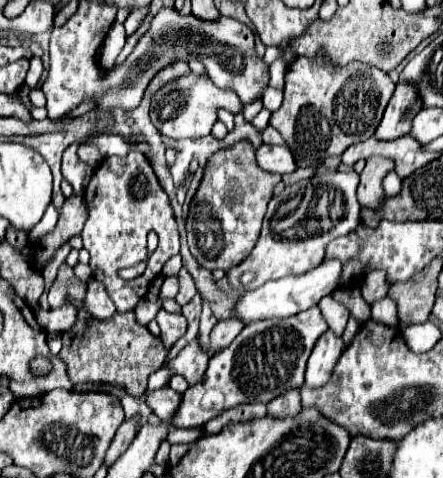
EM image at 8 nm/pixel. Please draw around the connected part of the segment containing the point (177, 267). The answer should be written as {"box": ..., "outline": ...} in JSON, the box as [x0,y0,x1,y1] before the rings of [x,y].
{"box":[162,254,183,278],"outline":[[[177,254],[170,258],[162,269],[162,275],[167,278],[170,276],[177,275],[183,267],[182,258],[180,254]]]}

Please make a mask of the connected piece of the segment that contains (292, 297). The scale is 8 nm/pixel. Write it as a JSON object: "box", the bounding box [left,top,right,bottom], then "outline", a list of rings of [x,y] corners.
{"box":[236,258,342,324],"outline":[[[330,258],[320,266],[316,266],[314,270],[308,270],[298,276],[284,276],[280,280],[270,280],[252,292],[246,292],[236,306],[236,316],[244,324],[264,320],[264,318],[294,316],[298,312],[304,312],[316,306],[324,296],[330,296],[338,286],[342,286],[342,262],[336,258]]]}

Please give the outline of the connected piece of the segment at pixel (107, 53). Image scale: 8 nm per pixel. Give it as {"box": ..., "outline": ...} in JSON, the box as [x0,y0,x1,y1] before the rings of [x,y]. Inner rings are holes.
{"box":[100,22,126,72],"outline":[[[116,22],[106,40],[104,40],[104,54],[100,58],[100,70],[102,72],[108,72],[114,68],[114,62],[116,62],[116,56],[120,54],[120,50],[124,48],[124,42],[126,42],[126,32],[124,32],[124,26],[120,22]]]}

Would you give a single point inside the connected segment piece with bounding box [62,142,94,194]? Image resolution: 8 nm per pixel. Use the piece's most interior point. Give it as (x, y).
(78, 174)

